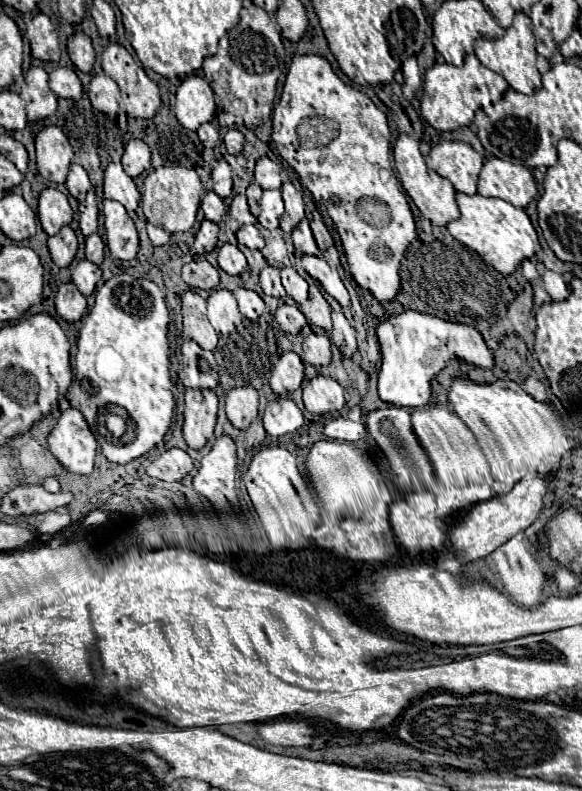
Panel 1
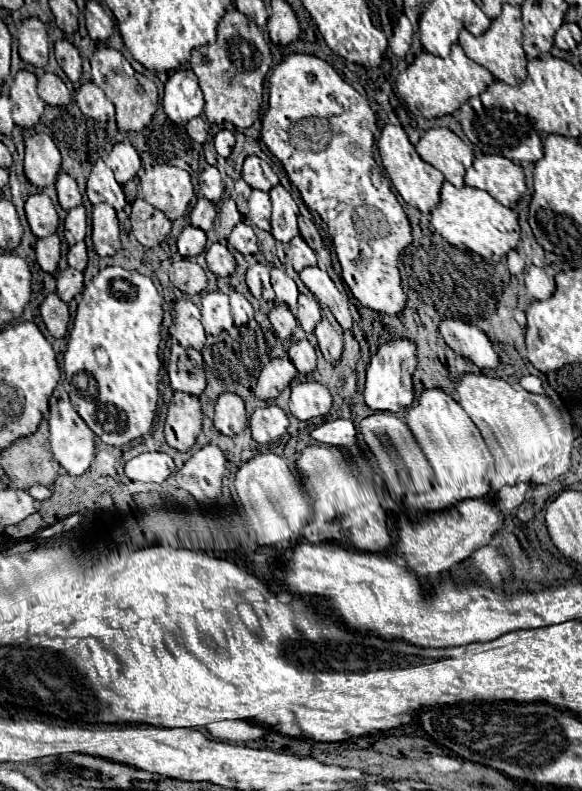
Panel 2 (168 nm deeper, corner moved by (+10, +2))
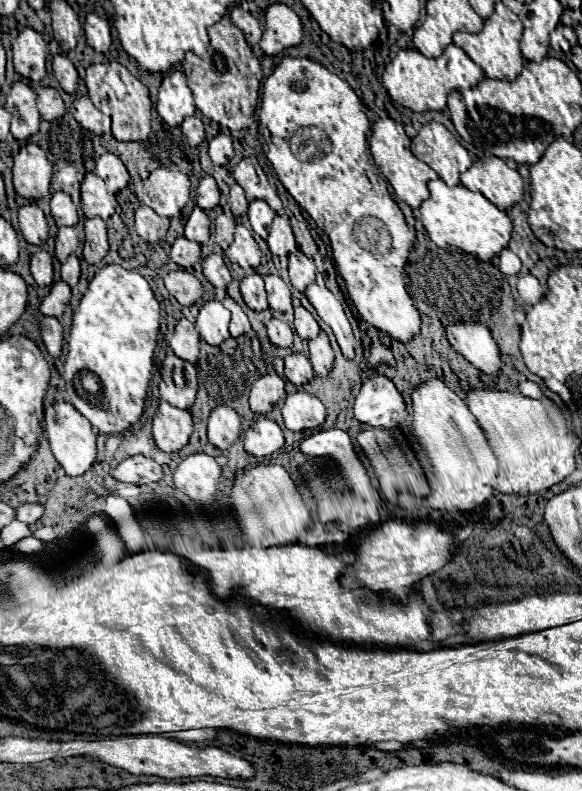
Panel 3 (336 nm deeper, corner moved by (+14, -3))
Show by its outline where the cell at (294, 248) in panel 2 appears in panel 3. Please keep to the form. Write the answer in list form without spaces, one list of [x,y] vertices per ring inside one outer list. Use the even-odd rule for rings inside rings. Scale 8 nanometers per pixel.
[[[301,250],[291,252],[289,254],[289,278],[291,278],[291,284],[299,292],[305,292],[307,284],[315,282],[315,262],[307,258]]]

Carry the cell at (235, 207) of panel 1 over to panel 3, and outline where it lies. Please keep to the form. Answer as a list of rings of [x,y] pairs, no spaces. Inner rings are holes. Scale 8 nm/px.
[[[221,210],[215,218],[215,240],[217,240],[217,244],[223,250],[229,248],[229,244],[233,242],[233,234],[235,234],[235,218],[229,210]]]

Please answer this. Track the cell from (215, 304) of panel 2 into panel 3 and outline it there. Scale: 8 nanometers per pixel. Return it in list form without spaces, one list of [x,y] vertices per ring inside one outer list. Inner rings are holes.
[[[209,300],[199,308],[197,316],[197,332],[199,336],[211,344],[219,346],[223,340],[229,338],[229,310],[219,300]]]

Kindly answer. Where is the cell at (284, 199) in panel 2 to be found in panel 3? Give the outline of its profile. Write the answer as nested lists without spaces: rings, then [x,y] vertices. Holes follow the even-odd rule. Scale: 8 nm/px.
[[[275,214],[267,244],[269,244],[269,250],[273,256],[287,256],[289,252],[293,252],[297,248],[289,218],[285,214]]]

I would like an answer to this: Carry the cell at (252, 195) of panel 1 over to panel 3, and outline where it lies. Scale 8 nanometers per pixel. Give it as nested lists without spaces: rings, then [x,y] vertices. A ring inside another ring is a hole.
[[[233,184],[233,186],[231,186],[229,208],[231,208],[231,212],[233,212],[237,218],[239,218],[239,216],[243,216],[243,214],[247,214],[249,202],[247,202],[247,198],[245,198],[245,192],[243,192],[243,188],[241,188],[239,184]]]

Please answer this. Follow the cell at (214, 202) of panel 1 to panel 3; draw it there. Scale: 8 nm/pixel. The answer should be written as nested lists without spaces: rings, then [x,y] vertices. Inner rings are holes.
[[[195,206],[193,214],[189,216],[189,220],[185,224],[185,238],[203,244],[209,240],[209,226],[211,226],[209,216],[199,206]]]

